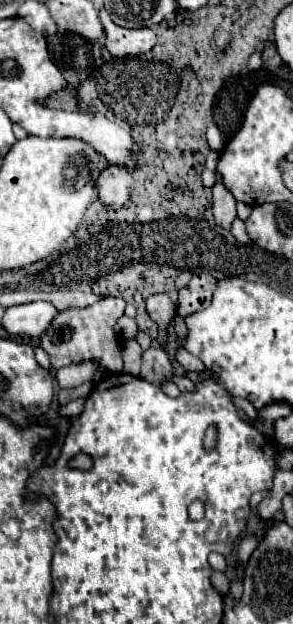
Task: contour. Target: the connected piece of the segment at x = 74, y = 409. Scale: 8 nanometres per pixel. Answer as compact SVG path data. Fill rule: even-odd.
M76 399L76 401L70 401L68 405L59 407L60 417L76 417L84 407L84 399Z

